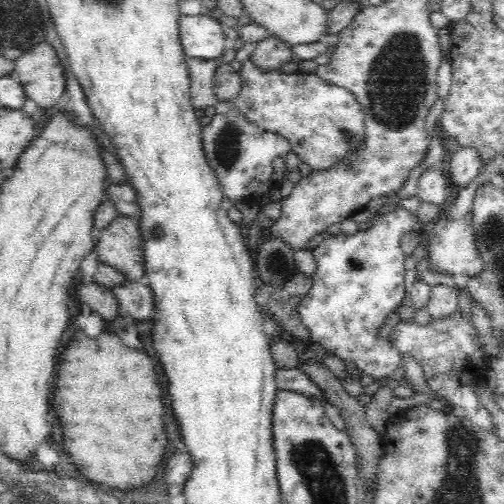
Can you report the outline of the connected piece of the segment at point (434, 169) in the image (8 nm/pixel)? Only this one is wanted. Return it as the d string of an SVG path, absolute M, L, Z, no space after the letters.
M434 165L426 168L417 184L417 194L420 204L431 203L443 207L448 196L449 181L444 176L444 167Z

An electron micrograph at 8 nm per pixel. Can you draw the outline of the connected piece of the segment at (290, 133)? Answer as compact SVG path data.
M244 43L235 54L235 58L242 63L239 72L242 86L238 96L232 100L250 122L262 127L262 130L282 135L289 142L291 151L300 157L301 162L310 166L311 172L326 170L342 162L350 154L350 150L356 150L362 146L362 142L366 140L366 127L364 127L366 113L350 90L331 85L316 73L296 73L286 76L280 69L262 70L252 62L251 56L254 49L255 43Z

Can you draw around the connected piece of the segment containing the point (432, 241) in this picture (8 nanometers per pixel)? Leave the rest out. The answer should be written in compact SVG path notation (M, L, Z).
M472 212L459 220L450 219L450 216L446 220L435 220L428 228L424 245L428 247L430 271L435 275L444 274L454 277L457 274L466 274L466 276L474 277L478 276L484 268L476 247L476 239L474 239Z

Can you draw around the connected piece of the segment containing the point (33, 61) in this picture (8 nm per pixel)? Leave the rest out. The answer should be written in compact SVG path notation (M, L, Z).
M44 41L22 54L14 61L16 78L26 98L36 102L39 111L57 106L62 94L65 94L65 70L57 51Z

